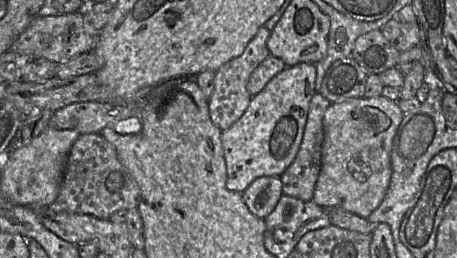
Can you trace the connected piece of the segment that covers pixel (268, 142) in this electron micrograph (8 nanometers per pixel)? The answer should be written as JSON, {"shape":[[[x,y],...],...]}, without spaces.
{"shape":[[[300,63],[286,67],[275,75],[251,101],[242,116],[221,133],[221,144],[227,169],[226,187],[242,193],[258,177],[281,176],[294,161],[304,134],[310,101],[316,92],[316,66]]]}

